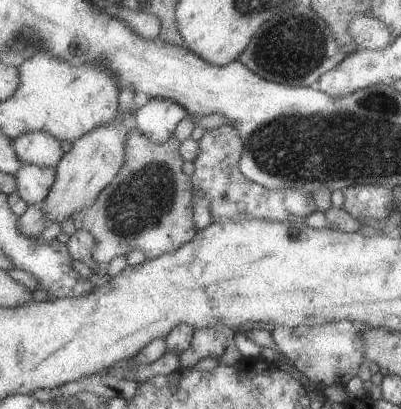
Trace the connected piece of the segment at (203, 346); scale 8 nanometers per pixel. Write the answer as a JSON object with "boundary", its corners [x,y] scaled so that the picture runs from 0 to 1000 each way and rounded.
{"boundary":[[[561,792],[521,804],[489,802],[476,848],[449,873],[456,902],[486,900],[504,878],[529,873],[549,890],[596,892],[611,873],[589,841],[591,807]]]}

